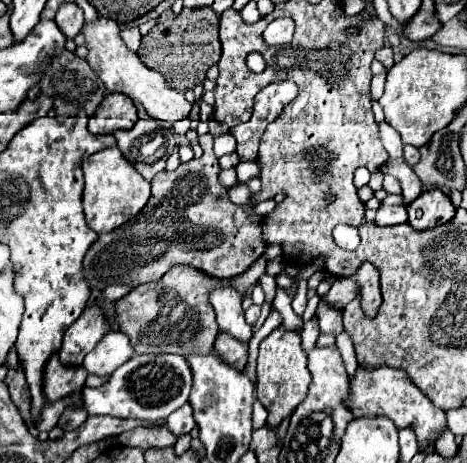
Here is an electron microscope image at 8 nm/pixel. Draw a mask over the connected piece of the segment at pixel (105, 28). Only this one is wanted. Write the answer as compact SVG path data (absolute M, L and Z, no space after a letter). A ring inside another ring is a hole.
M101 17L97 23L83 25L83 35L87 39L87 47L89 47L89 55L87 61L91 65L91 69L101 77L101 81L105 83L109 93L123 93L131 99L141 101L141 105L145 107L145 111L159 121L167 121L167 123L175 123L179 119L185 119L191 111L191 103L183 97L181 91L175 91L171 87L165 85L165 79L161 77L161 73L147 69L141 59L137 57L137 53L131 53L125 43L119 37L119 25L111 19Z

